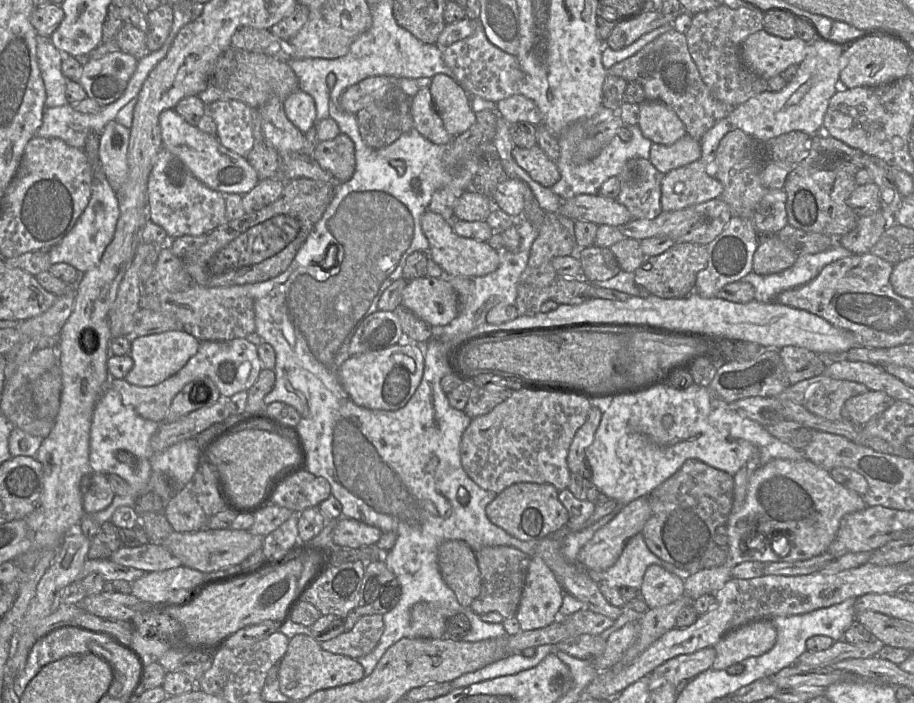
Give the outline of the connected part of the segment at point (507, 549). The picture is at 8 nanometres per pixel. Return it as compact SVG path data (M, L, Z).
M485 546L475 551L481 574L481 591L470 608L478 615L497 612L503 618L514 617L522 596L531 556L510 546Z

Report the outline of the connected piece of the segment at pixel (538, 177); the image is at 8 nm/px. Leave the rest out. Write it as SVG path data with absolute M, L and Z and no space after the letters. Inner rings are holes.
M514 145L512 155L516 163L542 186L551 188L559 181L560 172L556 162L551 160L538 145L531 148Z

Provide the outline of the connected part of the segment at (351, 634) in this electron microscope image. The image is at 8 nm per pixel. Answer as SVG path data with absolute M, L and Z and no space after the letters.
M381 614L362 615L351 630L320 642L320 647L334 654L357 659L374 650L383 631L384 621Z

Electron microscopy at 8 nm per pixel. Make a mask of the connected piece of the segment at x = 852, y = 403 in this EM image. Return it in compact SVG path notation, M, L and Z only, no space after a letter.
M868 390L851 397L843 406L843 415L857 426L863 426L886 411L895 400L882 391Z

